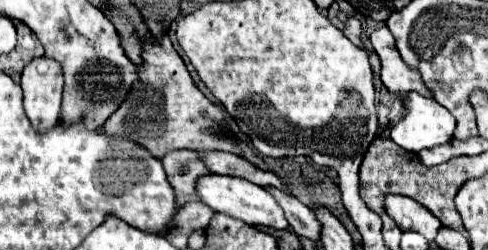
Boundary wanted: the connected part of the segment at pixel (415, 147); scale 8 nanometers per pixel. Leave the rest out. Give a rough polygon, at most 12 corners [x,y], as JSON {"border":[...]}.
{"border":[[403,97],[391,139],[405,151],[453,139],[455,117],[431,97]]}

